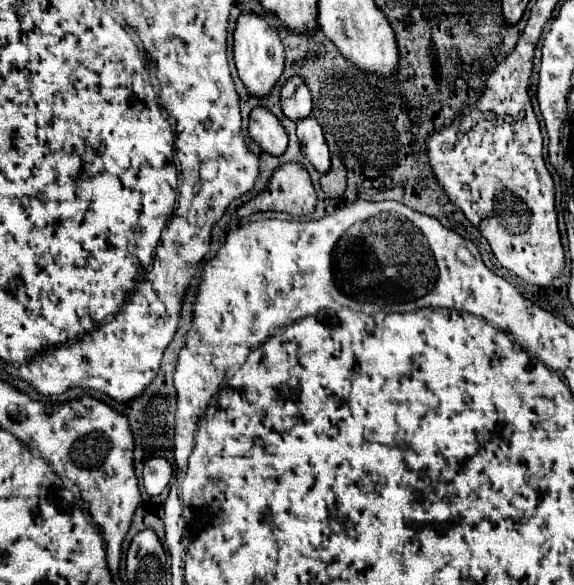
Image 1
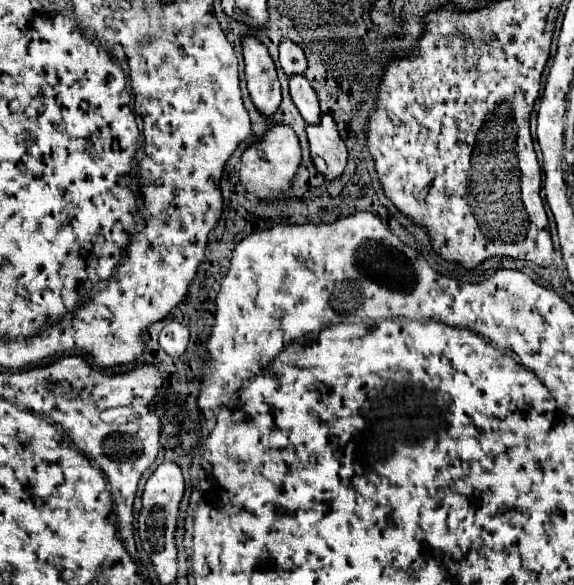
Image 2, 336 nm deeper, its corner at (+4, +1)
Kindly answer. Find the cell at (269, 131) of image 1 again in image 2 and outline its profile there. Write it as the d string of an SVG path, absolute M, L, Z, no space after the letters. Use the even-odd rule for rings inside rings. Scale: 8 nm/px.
M255 38L243 40L243 56L249 96L263 116L273 116L281 104L281 88L275 64L267 48Z

